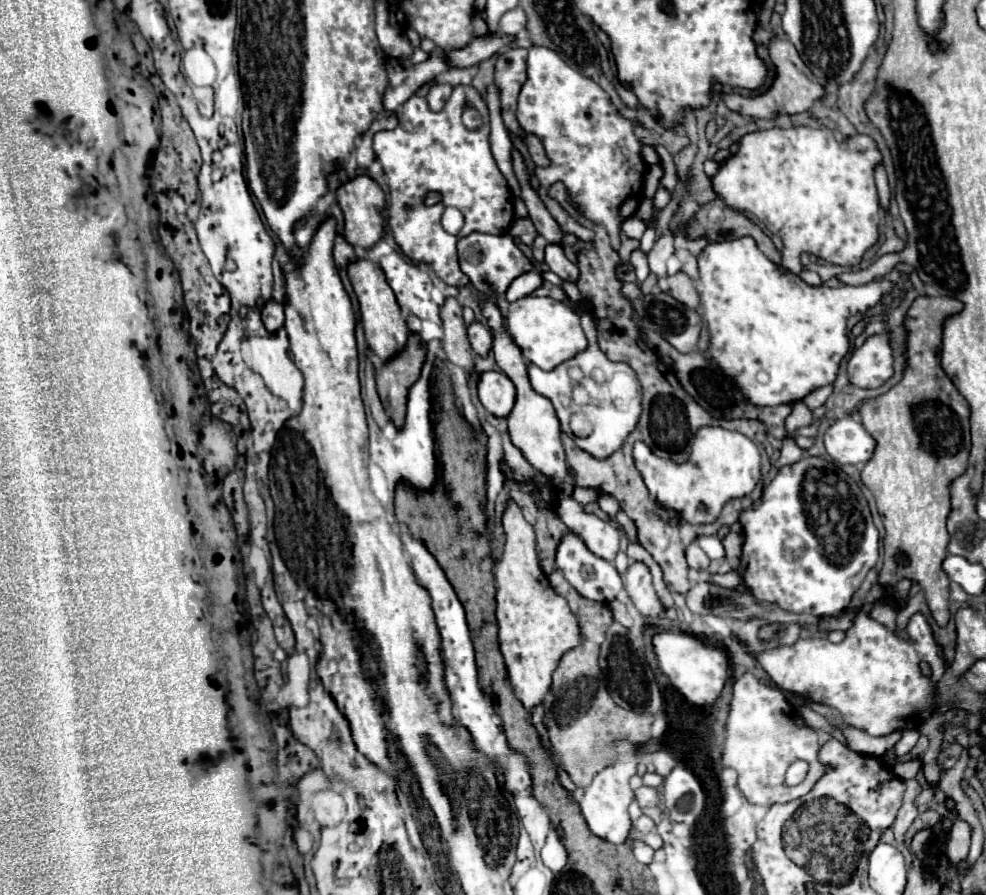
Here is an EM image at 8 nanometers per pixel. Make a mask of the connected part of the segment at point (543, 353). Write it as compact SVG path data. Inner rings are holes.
M540 296L518 298L516 302L510 302L506 322L508 332L514 336L514 342L522 348L526 360L542 370L552 370L558 364L574 358L576 354L588 348L588 340L580 328L578 314L566 302L554 298L540 298Z

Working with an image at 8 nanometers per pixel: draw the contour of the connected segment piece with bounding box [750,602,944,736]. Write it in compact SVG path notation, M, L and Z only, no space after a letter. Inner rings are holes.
M864 602L840 644L832 644L826 638L798 638L792 646L776 646L750 656L778 688L836 708L846 724L870 736L886 736L900 730L902 722L912 714L934 706L934 690L944 674L944 664L936 654L932 628L924 614L916 612L906 626L908 638L900 638L872 620L870 610L872 604ZM922 660L928 662L930 676L922 674Z

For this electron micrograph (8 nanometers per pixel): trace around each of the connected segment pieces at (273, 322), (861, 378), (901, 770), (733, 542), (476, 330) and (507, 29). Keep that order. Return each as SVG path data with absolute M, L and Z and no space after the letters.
M268 300L262 308L262 322L268 332L276 332L284 326L284 304L276 300Z
M888 334L868 338L848 362L850 382L860 388L878 388L892 376L892 350Z
M910 760L910 762L898 762L896 766L894 766L894 776L898 776L900 780L910 780L910 778L914 778L918 772L920 772L920 766L922 766L922 762L920 760Z
M730 532L724 540L724 550L726 550L726 560L732 568L738 568L740 564L740 554L742 554L742 544L744 544L744 536L742 532Z
M474 322L468 326L468 340L472 344L472 350L486 358L490 352L490 330L482 322Z
M518 6L510 12L506 12L502 18L500 18L500 32L506 34L506 36L516 36L520 34L524 28L526 28L526 14L524 10Z

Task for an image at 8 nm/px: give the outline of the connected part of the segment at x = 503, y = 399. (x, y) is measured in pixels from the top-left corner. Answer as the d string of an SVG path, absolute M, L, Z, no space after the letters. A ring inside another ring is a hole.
M482 372L478 376L478 398L490 414L508 416L516 400L516 388L502 372Z

